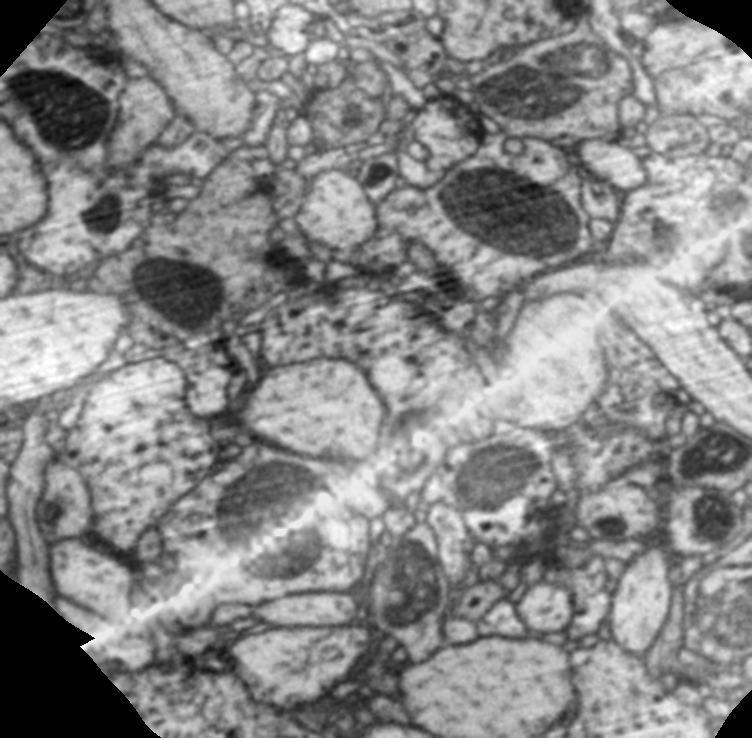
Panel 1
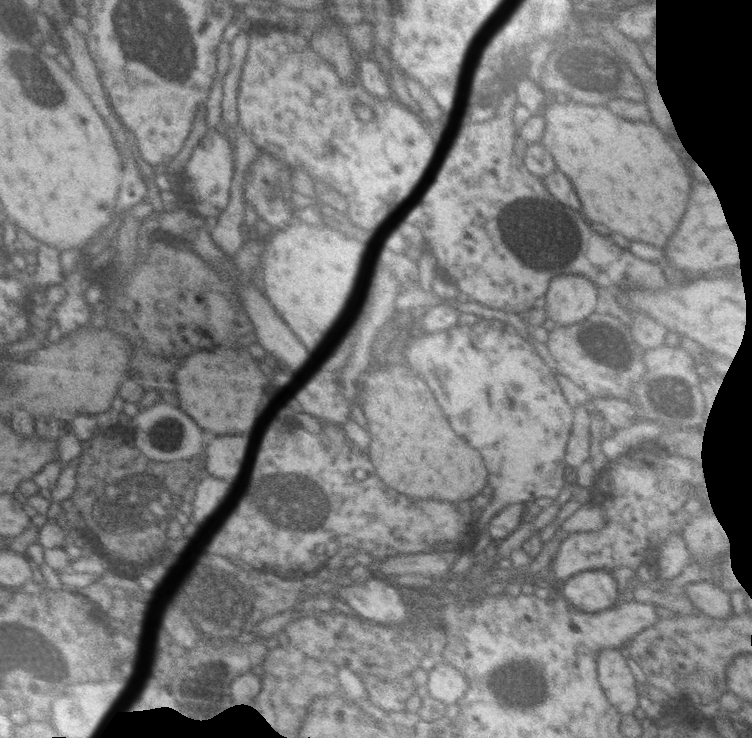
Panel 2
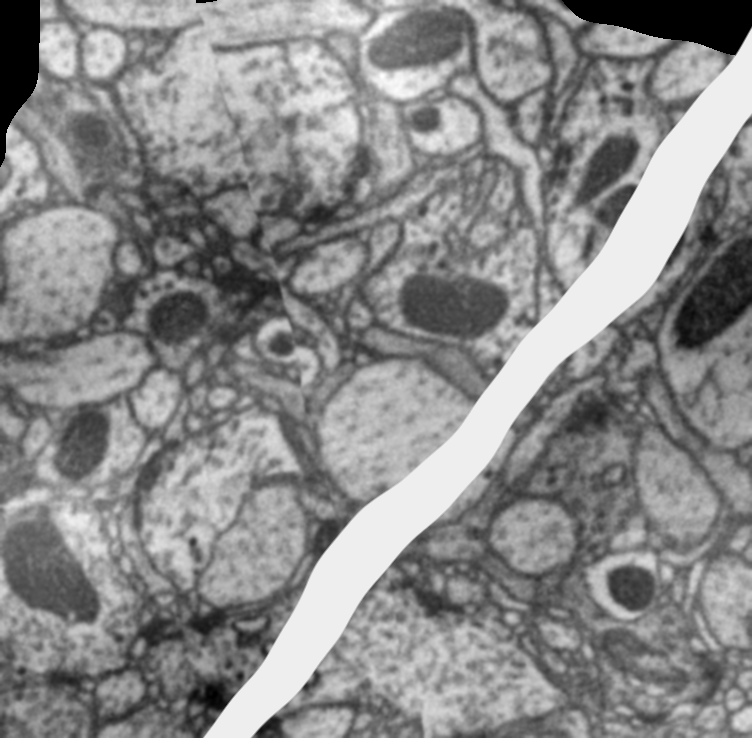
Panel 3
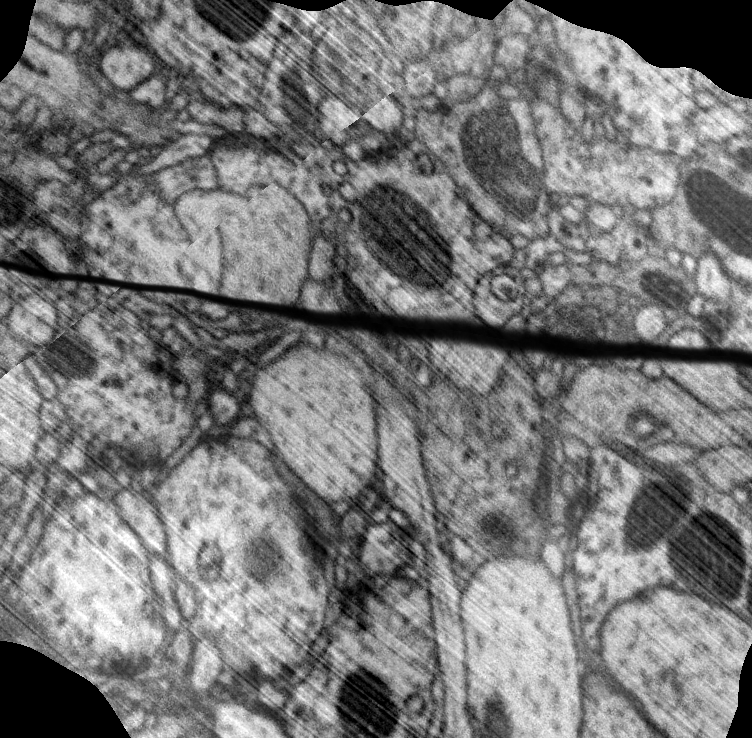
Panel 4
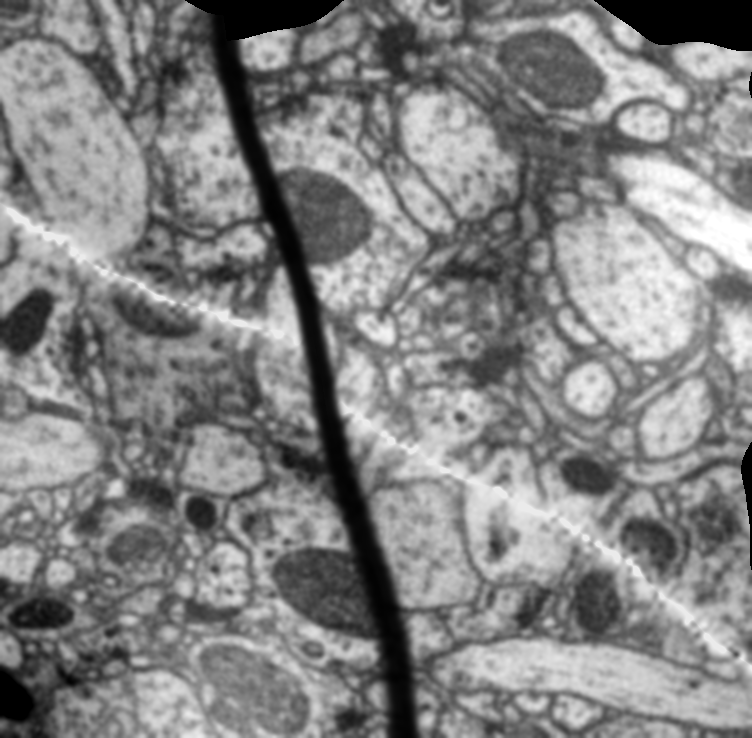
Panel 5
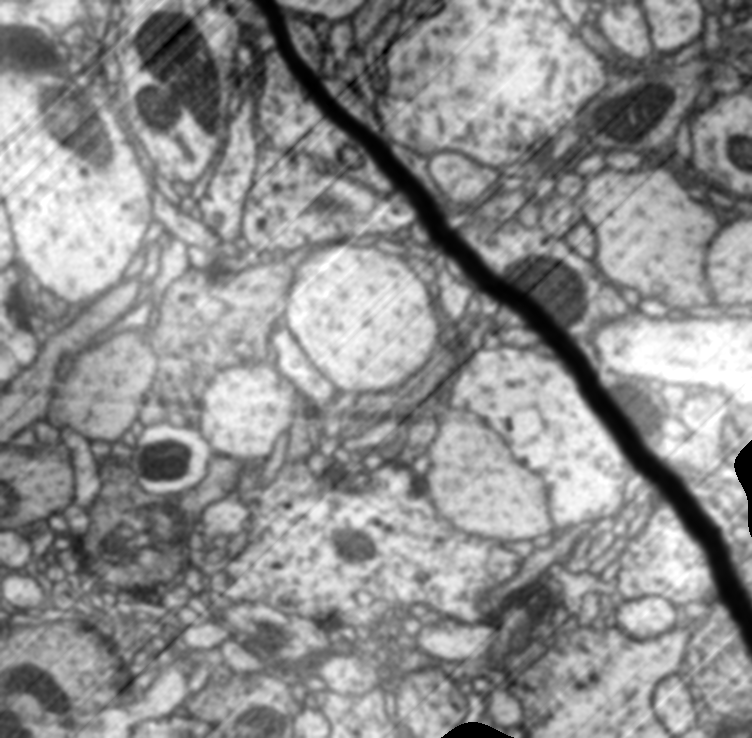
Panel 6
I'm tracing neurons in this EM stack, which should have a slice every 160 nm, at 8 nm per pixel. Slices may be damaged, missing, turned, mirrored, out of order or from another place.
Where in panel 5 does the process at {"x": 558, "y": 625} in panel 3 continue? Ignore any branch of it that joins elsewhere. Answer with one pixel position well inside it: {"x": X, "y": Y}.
{"x": 224, "y": 589}

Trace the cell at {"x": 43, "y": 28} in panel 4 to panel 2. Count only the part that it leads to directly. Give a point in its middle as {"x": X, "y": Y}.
{"x": 706, "y": 596}

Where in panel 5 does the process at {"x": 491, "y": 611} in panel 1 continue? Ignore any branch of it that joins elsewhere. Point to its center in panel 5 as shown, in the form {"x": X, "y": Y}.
{"x": 569, "y": 324}

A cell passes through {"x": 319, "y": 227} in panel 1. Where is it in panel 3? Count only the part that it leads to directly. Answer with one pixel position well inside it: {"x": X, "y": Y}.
{"x": 533, "y": 535}

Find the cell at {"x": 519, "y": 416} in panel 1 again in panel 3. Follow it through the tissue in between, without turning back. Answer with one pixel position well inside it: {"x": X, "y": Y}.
{"x": 269, "y": 539}

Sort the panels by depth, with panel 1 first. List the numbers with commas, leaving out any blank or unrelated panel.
1, 5, 4, 2, 6, 3

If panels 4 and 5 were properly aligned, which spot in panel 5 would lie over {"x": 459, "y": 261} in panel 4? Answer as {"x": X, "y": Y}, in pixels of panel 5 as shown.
{"x": 280, "y": 595}

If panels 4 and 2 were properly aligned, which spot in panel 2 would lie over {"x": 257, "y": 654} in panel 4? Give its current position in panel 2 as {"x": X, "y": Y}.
{"x": 280, "y": 43}

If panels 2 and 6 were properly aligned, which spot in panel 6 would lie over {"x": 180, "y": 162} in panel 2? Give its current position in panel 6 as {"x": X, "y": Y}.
{"x": 201, "y": 183}

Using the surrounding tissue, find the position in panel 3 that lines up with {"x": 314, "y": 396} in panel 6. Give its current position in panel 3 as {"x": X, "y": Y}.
{"x": 485, "y": 516}

